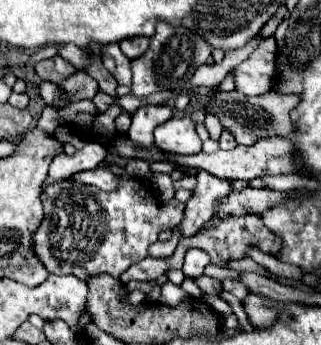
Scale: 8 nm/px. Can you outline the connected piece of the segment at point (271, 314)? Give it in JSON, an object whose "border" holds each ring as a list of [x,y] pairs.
{"border":[[[249,293],[241,303],[255,329],[267,329],[271,327],[281,311],[279,308],[266,307],[260,296],[253,293]]]}

